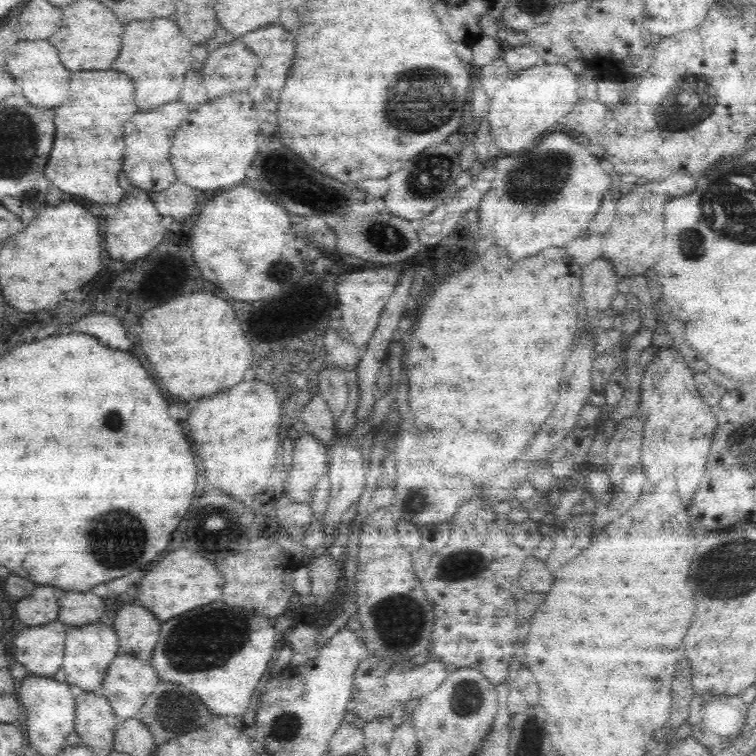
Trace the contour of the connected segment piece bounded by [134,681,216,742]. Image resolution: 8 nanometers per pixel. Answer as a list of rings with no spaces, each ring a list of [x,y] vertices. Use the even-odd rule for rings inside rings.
[[[158,682],[154,692],[146,699],[144,706],[138,710],[134,718],[142,722],[150,729],[153,737],[160,738],[162,742],[170,738],[178,738],[180,734],[190,734],[208,722],[212,722],[216,716],[208,712],[208,708],[202,704],[202,700],[188,687],[178,686],[173,682]]]

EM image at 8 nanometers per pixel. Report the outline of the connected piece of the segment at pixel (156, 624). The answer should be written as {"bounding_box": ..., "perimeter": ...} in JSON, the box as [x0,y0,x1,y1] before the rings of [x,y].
{"bounding_box":[114,606,162,660],"perimeter":[[[124,606],[114,618],[114,630],[120,640],[120,654],[134,654],[150,660],[160,634],[162,622],[142,606]]]}

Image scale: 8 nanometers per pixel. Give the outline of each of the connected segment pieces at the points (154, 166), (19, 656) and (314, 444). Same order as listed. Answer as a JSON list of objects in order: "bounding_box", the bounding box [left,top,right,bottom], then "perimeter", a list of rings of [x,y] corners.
[{"bounding_box":[124,102,190,190],"perimeter":[[[170,102],[168,106],[158,106],[156,110],[148,110],[148,112],[138,112],[134,114],[134,118],[130,118],[124,126],[124,142],[126,142],[126,158],[124,158],[124,170],[128,180],[142,188],[142,190],[164,190],[168,188],[176,176],[174,170],[170,166],[170,136],[168,136],[168,122],[170,118],[174,118],[174,130],[178,128],[178,124],[190,114],[190,110],[186,108],[184,102]]]},{"bounding_box":[12,622,66,677],"perimeter":[[[50,622],[46,626],[27,627],[20,631],[14,639],[14,657],[12,662],[20,662],[34,676],[53,677],[61,670],[64,657],[64,640],[66,640],[66,626],[62,622]]]},{"bounding_box":[286,433,328,502],"perimeter":[[[310,433],[297,438],[286,484],[286,492],[292,496],[290,502],[312,502],[318,480],[327,474],[328,449],[328,446]]]}]

